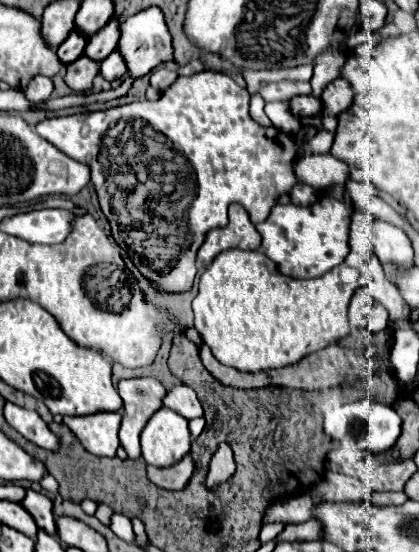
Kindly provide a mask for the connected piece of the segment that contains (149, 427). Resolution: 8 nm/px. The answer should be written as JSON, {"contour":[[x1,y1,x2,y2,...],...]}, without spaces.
{"contour":[[162,407,142,429,140,445,148,465,170,467,190,451,188,421,172,409]]}

